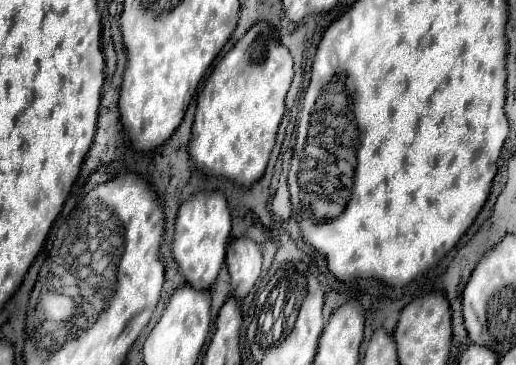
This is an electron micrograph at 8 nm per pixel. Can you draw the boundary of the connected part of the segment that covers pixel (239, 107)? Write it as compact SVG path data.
M256 23L214 67L204 89L198 95L196 119L192 125L192 137L188 145L190 159L204 175L218 175L232 179L238 185L254 185L266 171L270 153L276 145L276 131L284 115L286 93L294 75L294 61L290 51L280 43L276 33L266 23Z

